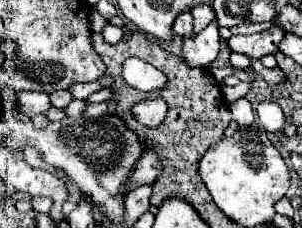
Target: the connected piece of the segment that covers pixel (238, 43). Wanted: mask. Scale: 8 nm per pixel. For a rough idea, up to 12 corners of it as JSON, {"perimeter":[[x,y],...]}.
{"perimeter":[[280,26],[252,36],[232,36],[230,52],[260,60],[276,54],[284,36]]}

